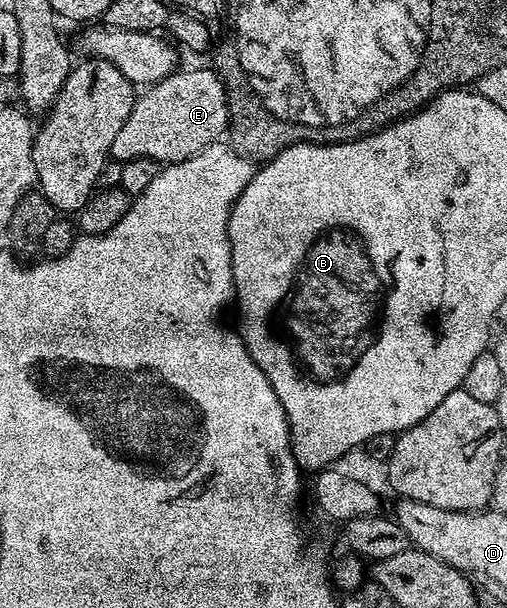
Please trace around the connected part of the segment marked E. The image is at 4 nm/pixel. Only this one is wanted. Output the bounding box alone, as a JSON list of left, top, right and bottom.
[110,69,229,165]

